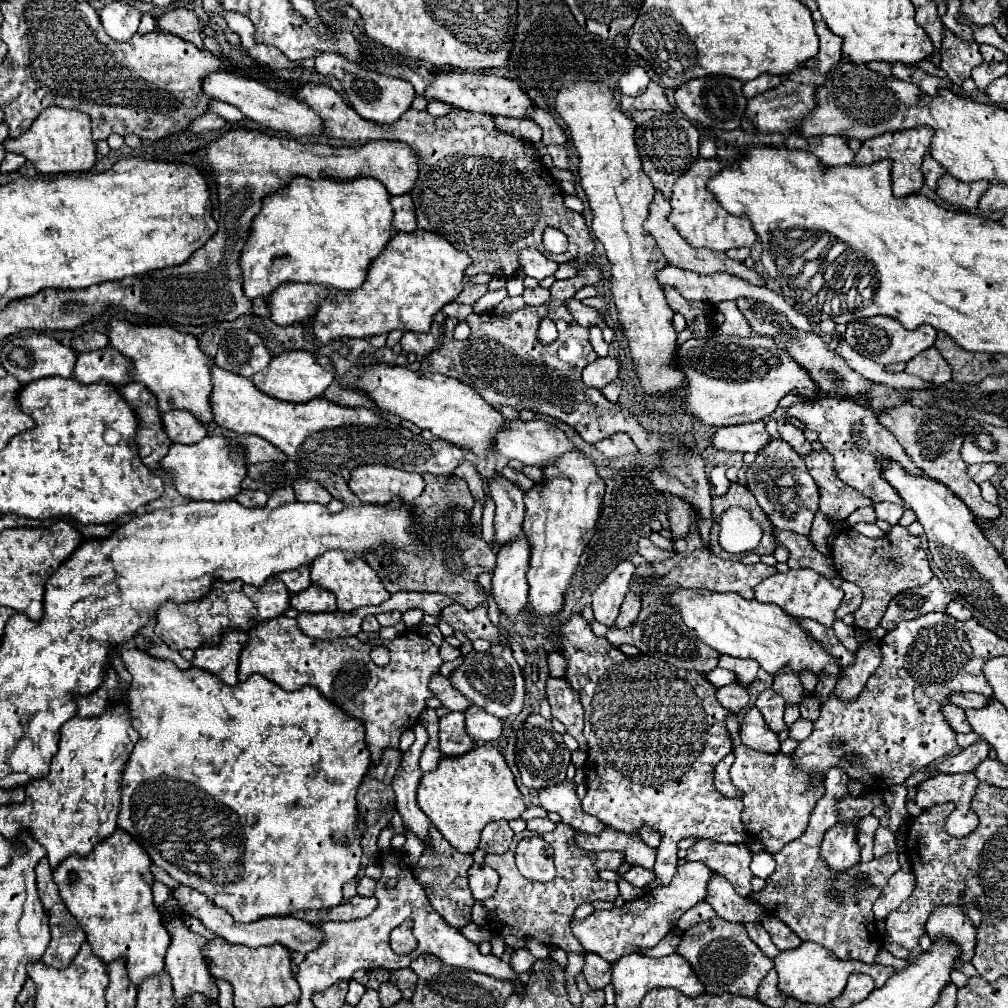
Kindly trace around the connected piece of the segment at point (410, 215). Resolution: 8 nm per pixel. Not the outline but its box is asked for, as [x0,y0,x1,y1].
[391,194,417,232]

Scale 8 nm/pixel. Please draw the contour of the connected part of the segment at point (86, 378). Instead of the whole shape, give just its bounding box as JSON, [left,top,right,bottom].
[73,346,131,386]

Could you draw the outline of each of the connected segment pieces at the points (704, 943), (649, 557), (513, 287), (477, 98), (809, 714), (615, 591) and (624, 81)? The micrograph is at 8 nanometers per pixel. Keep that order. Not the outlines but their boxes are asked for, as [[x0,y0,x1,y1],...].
[[677,918,773,998],[639,538,675,562],[506,272,525,297],[425,72,531,118],[801,694,821,722],[593,560,635,626],[619,66,649,96]]

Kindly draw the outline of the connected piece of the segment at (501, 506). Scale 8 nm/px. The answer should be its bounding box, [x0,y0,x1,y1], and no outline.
[489,472,525,544]

